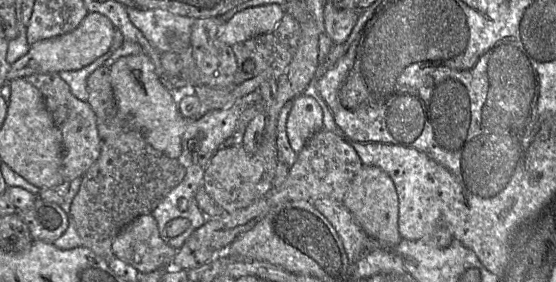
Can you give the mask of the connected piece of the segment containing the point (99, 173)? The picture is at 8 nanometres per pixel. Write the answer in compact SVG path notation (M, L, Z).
M105 66L99 67L88 77L87 92L87 102L96 116L100 155L82 176L79 190L71 203L70 214L83 246L109 262L114 257L112 243L117 234L137 217L151 214L163 198L181 183L185 169L177 159L169 158L153 148L138 128L122 118L111 86L110 71Z

